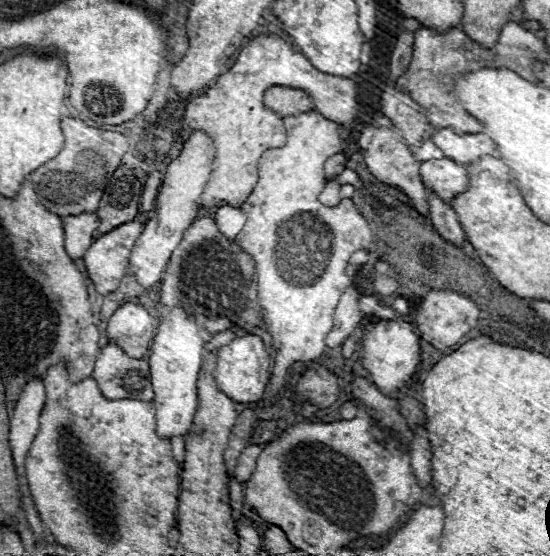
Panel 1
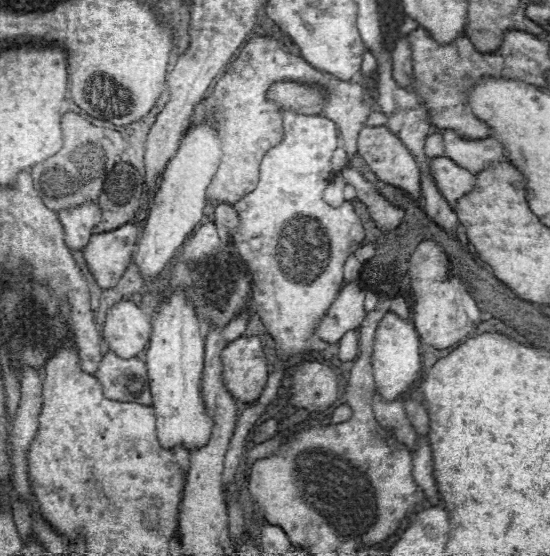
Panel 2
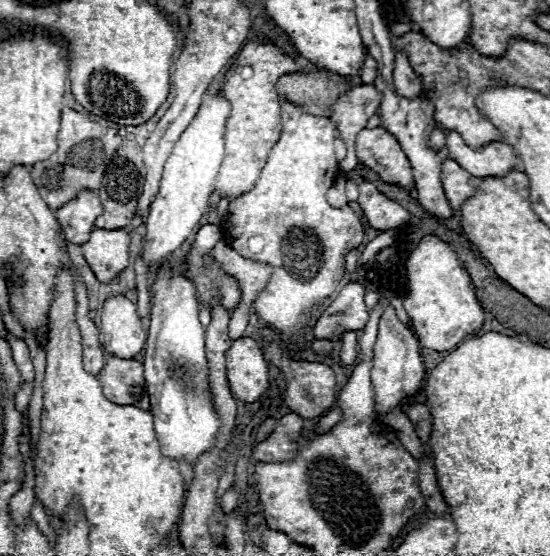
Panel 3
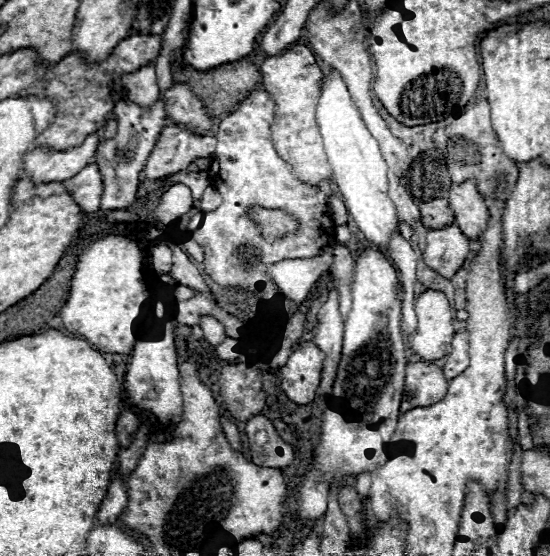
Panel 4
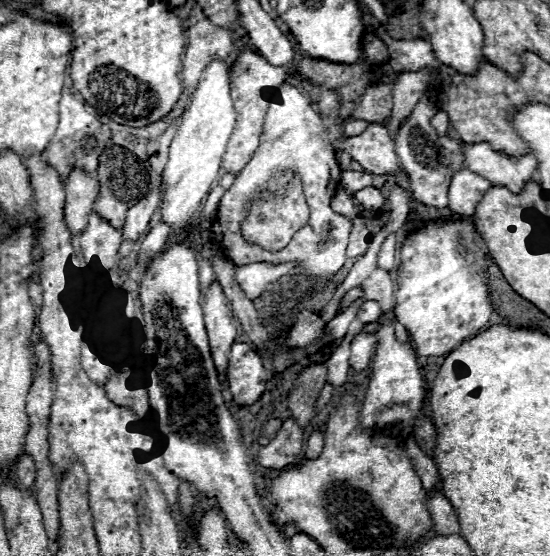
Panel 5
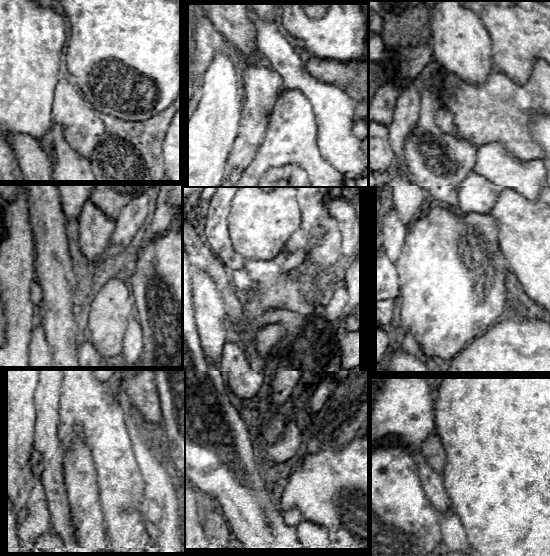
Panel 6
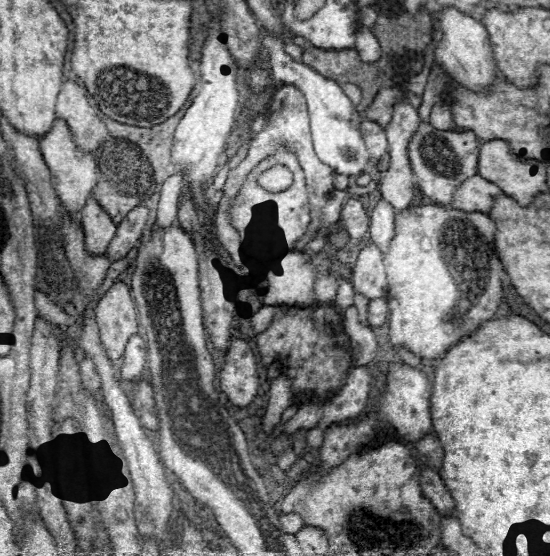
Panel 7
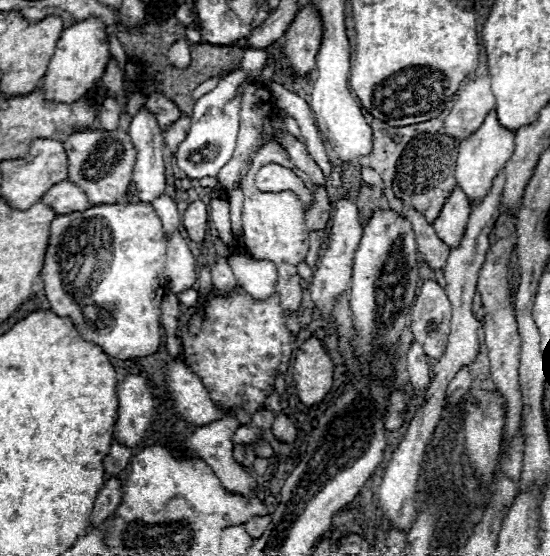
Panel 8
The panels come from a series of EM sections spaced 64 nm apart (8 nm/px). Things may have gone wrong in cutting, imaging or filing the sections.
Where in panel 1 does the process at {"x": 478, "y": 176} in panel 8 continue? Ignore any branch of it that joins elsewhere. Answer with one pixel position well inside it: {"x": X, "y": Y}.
{"x": 80, "y": 229}

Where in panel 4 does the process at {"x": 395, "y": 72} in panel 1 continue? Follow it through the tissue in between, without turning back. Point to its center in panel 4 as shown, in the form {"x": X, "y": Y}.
{"x": 140, "y": 87}

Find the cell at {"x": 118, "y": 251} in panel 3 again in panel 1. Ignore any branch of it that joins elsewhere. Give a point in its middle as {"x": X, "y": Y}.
{"x": 106, "y": 260}

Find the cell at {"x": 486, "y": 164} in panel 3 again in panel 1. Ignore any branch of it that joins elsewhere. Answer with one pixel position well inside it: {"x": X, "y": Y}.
{"x": 462, "y": 148}

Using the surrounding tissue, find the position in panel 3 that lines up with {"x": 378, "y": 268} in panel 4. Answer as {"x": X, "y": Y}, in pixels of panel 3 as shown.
{"x": 171, "y": 268}

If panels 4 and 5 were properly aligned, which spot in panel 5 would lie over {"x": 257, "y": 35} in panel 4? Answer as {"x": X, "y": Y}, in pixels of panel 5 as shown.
{"x": 292, "y": 35}

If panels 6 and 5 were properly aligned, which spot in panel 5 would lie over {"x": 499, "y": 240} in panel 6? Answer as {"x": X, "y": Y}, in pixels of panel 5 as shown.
{"x": 489, "y": 241}

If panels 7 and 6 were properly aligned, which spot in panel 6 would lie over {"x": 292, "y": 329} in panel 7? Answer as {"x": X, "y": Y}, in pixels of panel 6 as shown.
{"x": 284, "y": 331}

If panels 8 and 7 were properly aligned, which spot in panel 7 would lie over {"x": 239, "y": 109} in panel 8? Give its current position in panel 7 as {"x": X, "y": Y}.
{"x": 310, "y": 109}

